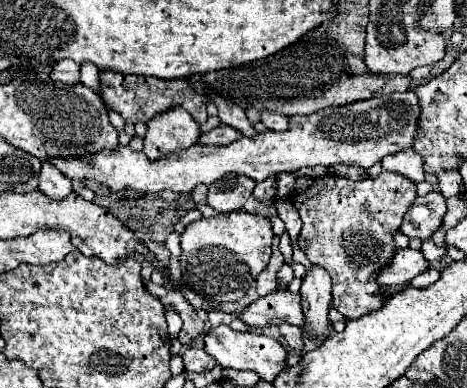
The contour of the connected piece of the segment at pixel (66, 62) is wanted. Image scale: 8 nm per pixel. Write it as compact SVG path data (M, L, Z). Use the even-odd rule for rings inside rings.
M62 59L52 67L50 77L54 81L62 81L66 85L76 85L76 83L80 83L80 65L70 59Z

